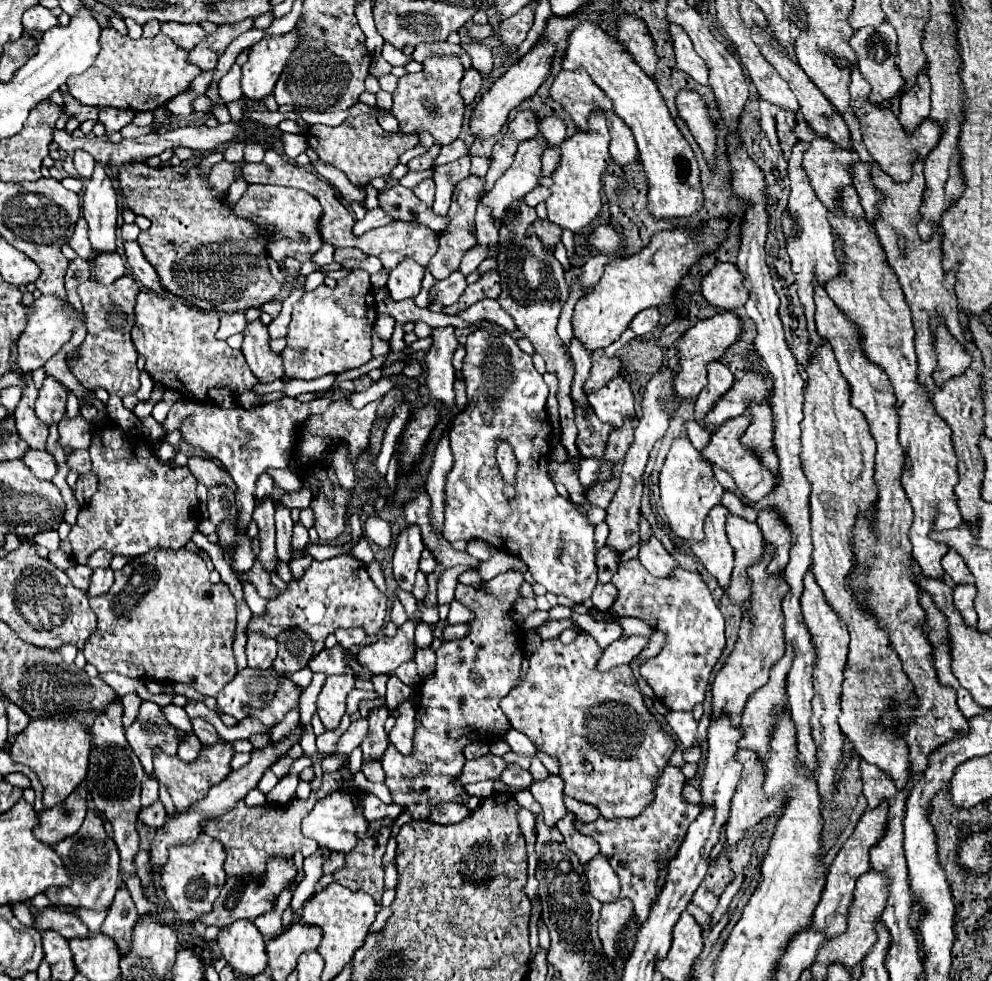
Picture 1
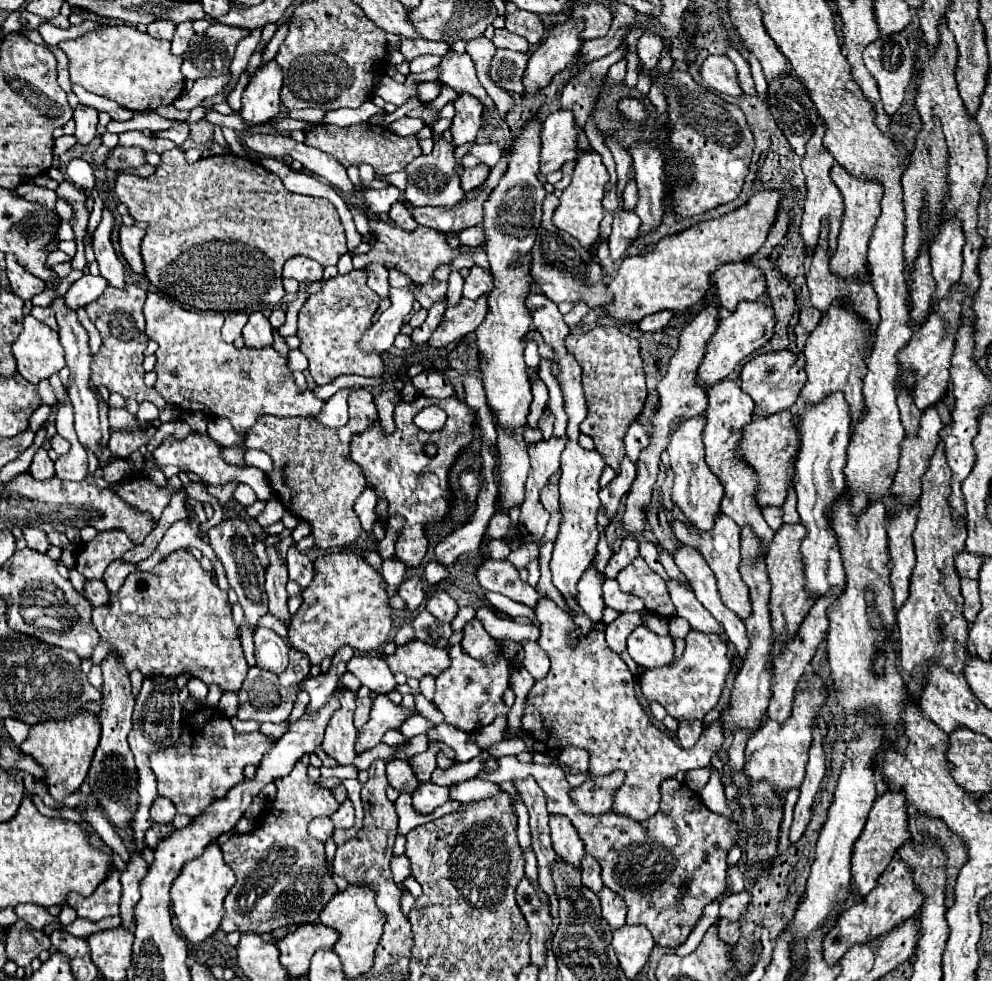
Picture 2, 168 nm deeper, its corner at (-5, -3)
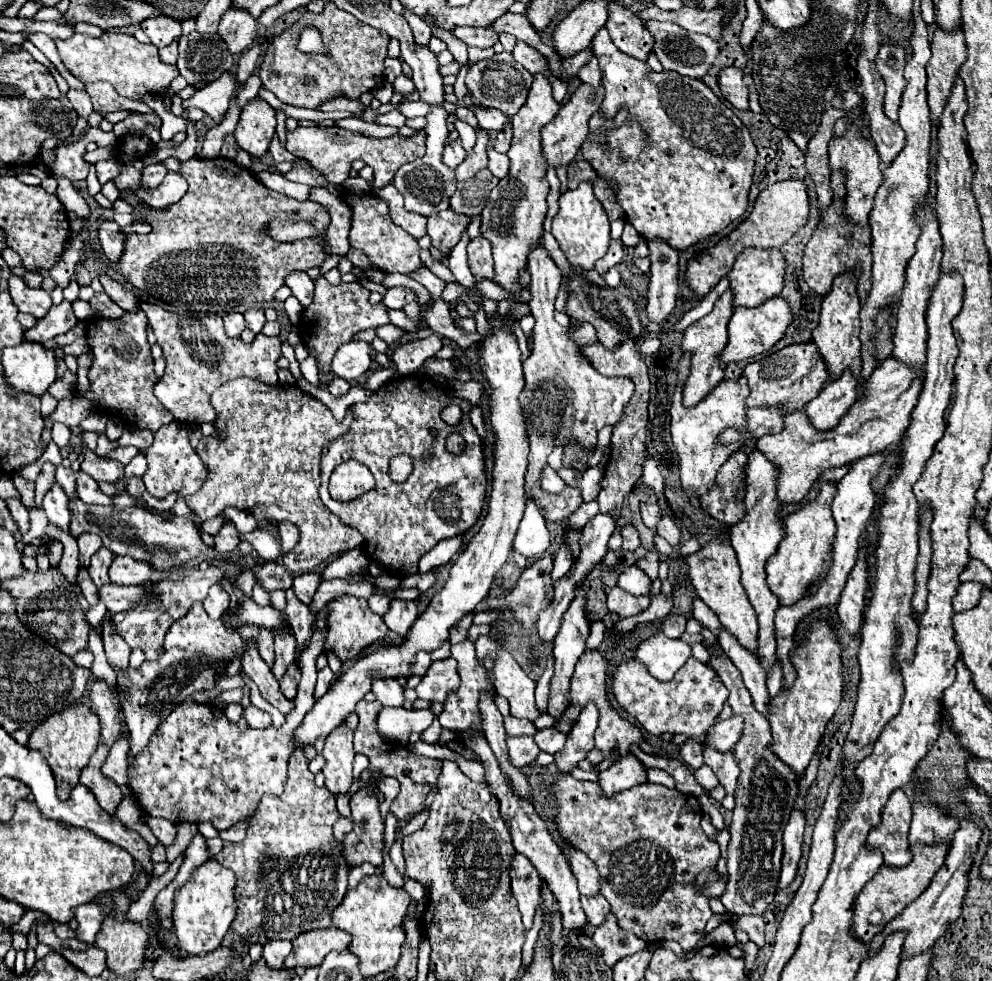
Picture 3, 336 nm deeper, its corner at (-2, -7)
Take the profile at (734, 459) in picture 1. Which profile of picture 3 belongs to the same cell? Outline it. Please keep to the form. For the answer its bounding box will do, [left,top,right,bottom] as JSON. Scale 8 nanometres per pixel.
[756,358,922,504]

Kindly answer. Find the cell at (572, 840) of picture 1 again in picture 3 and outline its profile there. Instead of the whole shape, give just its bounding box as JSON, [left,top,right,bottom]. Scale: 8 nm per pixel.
[582,896,610,926]

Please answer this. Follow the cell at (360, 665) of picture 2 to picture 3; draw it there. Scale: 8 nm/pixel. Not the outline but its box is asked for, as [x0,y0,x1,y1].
[372,678,406,706]

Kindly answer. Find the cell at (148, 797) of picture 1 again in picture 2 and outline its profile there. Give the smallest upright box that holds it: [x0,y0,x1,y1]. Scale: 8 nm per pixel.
[151,796,175,824]

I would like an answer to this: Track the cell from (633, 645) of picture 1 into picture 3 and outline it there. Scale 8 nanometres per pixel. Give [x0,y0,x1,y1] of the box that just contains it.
[636,634,692,682]

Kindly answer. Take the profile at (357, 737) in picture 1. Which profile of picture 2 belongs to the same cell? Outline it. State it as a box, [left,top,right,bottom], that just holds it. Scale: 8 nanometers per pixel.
[355,696,417,754]

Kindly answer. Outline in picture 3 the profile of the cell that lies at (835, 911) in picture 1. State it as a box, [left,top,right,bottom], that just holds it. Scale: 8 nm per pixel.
[868,788,912,868]

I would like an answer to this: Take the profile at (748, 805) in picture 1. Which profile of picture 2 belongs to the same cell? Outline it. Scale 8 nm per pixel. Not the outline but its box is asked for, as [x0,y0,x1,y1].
[743,676,825,796]

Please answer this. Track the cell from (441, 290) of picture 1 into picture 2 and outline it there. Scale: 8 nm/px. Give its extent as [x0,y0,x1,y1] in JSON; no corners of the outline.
[417,280,447,310]

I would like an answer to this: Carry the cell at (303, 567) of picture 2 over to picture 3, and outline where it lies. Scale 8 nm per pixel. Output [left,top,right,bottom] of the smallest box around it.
[294,572,320,604]

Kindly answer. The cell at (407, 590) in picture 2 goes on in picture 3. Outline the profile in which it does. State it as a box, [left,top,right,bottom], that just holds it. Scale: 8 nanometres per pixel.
[384,600,418,636]

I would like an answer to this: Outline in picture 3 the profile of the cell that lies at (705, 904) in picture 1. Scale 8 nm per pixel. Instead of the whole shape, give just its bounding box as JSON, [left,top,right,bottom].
[736,916,766,948]

